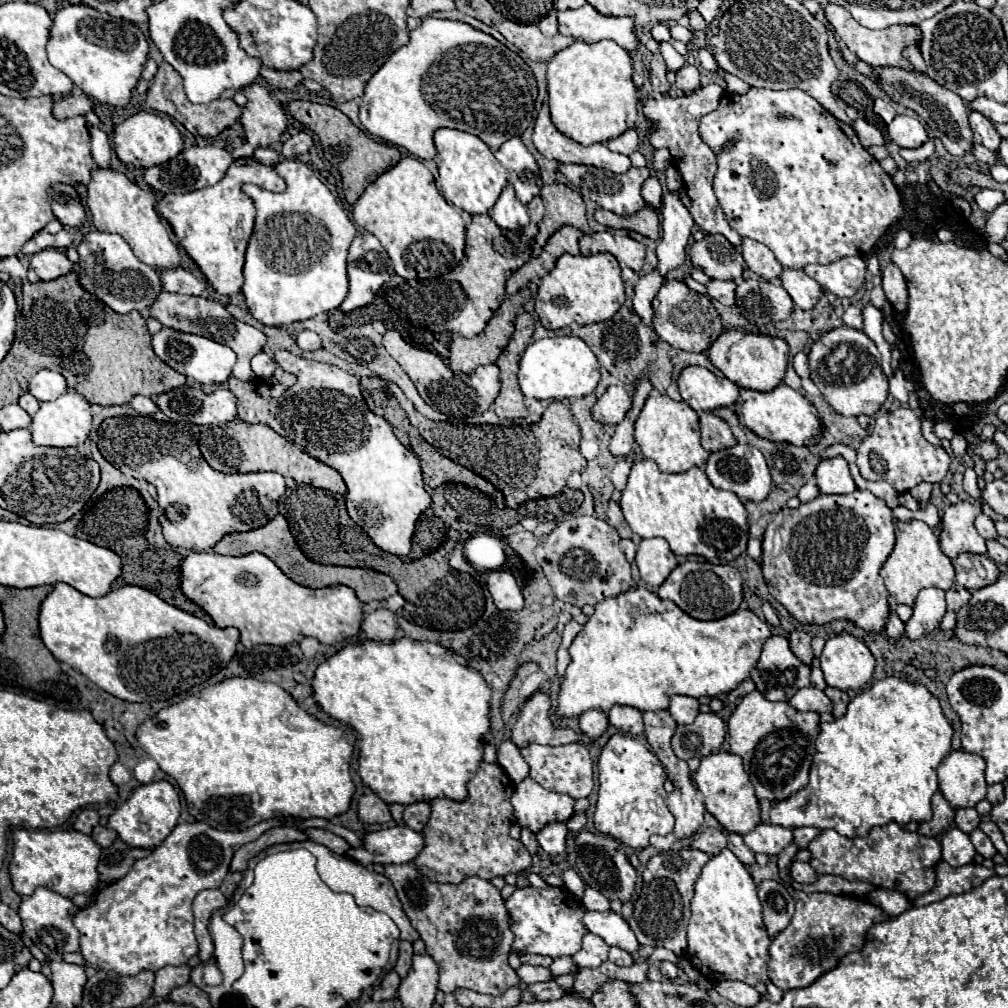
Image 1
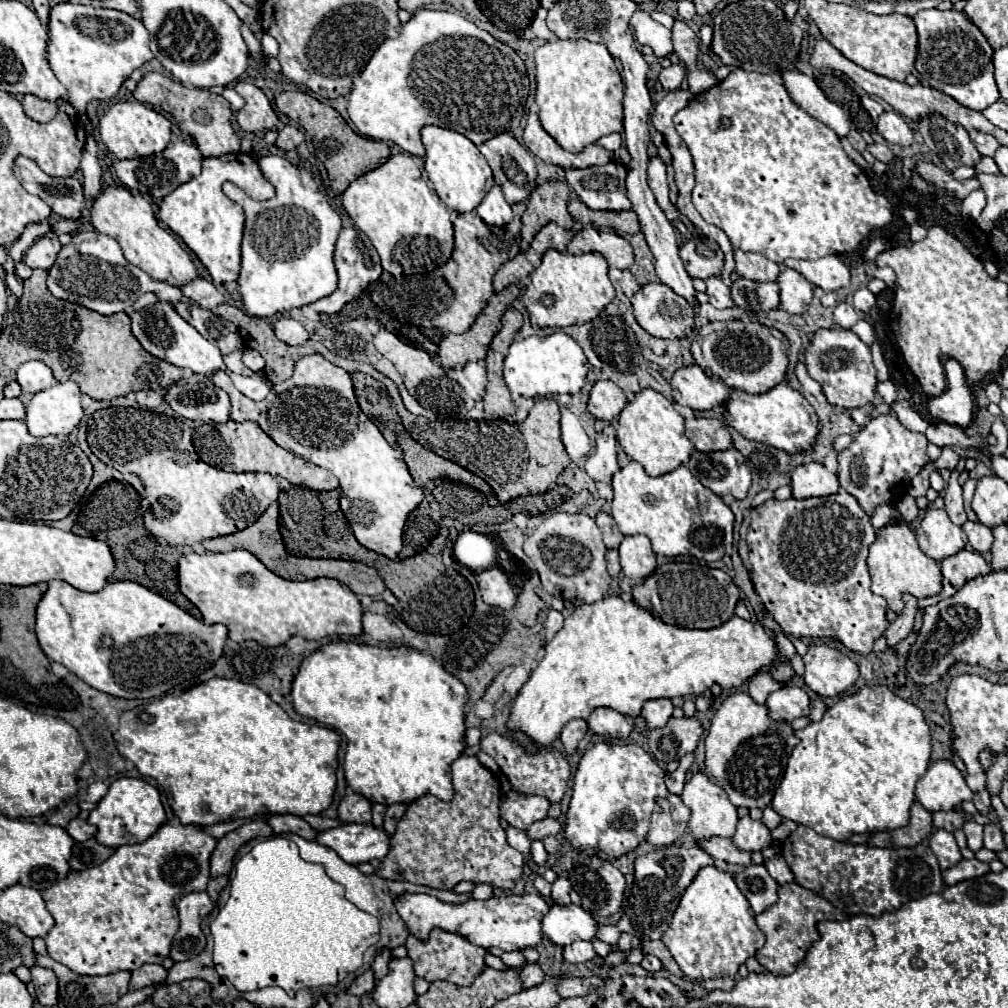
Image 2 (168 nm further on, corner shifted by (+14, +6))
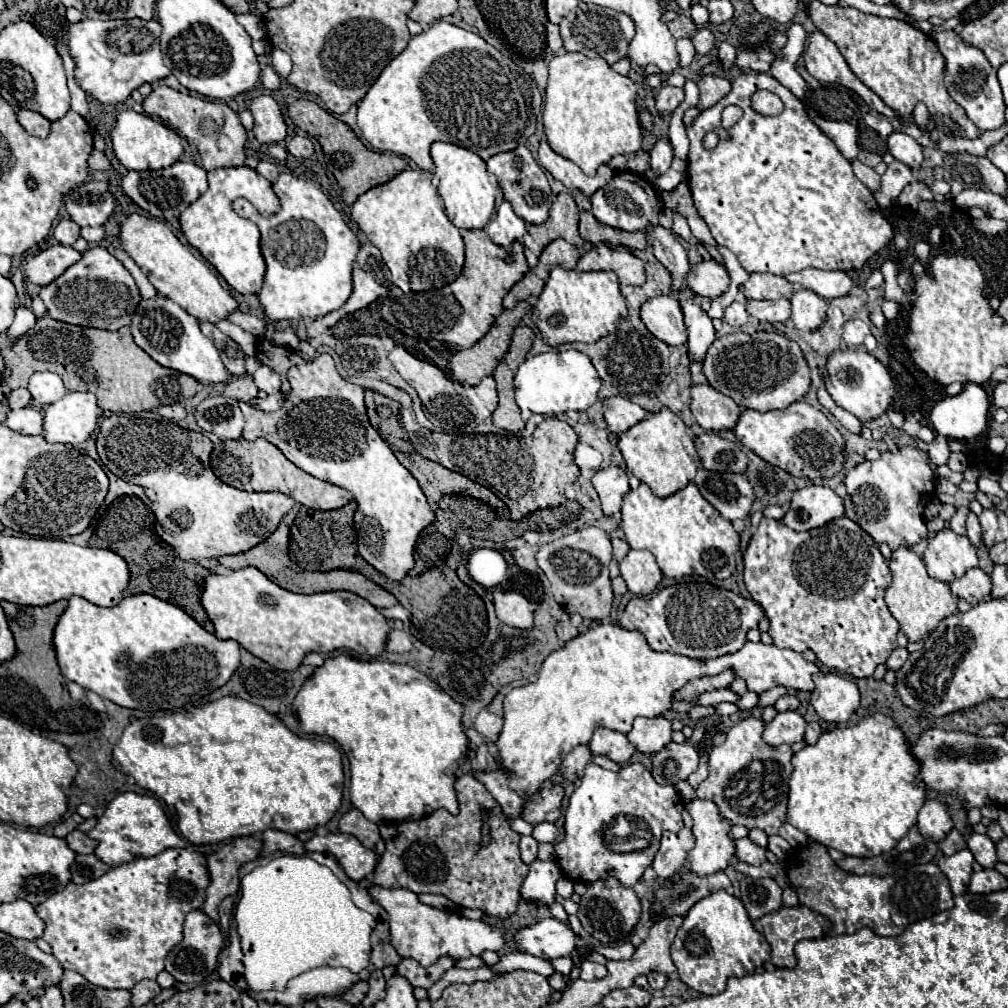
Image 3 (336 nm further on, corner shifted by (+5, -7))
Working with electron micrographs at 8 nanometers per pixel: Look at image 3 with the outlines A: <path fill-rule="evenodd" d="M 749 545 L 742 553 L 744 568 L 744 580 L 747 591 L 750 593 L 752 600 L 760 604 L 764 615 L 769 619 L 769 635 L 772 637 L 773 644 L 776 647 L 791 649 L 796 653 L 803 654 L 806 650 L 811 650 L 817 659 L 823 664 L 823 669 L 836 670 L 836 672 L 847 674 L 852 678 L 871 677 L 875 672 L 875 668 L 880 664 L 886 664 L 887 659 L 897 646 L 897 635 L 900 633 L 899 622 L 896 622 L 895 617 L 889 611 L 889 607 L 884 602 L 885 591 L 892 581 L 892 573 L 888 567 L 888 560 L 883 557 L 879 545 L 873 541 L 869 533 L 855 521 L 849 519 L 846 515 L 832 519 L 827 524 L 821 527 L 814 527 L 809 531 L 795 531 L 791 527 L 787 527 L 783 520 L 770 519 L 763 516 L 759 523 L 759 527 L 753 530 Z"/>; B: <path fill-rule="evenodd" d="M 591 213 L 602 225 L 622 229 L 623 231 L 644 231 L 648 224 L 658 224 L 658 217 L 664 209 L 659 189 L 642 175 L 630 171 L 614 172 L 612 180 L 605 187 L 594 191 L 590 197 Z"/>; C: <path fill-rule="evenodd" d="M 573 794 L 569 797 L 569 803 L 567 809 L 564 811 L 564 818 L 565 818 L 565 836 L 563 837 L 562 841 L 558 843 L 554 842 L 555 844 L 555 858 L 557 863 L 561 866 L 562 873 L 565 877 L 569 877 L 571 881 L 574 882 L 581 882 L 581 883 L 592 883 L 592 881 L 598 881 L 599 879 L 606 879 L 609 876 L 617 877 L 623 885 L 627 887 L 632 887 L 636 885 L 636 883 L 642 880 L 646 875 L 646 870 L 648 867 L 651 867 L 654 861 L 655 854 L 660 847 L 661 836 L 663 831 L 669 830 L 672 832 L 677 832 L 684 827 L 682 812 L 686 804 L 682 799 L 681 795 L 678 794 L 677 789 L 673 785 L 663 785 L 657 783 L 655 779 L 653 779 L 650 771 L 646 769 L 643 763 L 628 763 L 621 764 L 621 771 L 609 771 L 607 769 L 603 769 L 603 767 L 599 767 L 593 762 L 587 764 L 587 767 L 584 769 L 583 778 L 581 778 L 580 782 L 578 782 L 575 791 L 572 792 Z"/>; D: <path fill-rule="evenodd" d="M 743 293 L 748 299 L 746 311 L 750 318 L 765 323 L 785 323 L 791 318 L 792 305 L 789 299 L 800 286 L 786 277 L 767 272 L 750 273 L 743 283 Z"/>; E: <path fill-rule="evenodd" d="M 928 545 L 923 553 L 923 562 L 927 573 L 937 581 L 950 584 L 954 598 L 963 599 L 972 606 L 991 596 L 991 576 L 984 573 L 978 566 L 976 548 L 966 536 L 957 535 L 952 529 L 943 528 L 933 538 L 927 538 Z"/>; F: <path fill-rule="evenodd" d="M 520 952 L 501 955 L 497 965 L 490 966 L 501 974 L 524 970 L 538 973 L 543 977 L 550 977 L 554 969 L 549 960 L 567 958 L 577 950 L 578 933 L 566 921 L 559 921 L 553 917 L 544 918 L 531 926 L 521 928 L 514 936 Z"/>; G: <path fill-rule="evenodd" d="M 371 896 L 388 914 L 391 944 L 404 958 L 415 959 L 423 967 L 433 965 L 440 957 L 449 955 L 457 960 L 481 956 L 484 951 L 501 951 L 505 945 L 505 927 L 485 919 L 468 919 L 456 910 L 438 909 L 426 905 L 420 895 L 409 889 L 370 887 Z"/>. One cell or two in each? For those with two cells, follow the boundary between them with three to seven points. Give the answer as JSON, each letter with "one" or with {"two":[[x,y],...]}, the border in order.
{"A":"one","B":"one","C":"one","D":{"two":[[748,300],[751,298],[775,299],[782,297],[788,300]]},"E":{"two":[[977,566],[968,568],[949,583]]},"F":{"two":[[520,952],[527,952],[548,960]]},"G":"one"}

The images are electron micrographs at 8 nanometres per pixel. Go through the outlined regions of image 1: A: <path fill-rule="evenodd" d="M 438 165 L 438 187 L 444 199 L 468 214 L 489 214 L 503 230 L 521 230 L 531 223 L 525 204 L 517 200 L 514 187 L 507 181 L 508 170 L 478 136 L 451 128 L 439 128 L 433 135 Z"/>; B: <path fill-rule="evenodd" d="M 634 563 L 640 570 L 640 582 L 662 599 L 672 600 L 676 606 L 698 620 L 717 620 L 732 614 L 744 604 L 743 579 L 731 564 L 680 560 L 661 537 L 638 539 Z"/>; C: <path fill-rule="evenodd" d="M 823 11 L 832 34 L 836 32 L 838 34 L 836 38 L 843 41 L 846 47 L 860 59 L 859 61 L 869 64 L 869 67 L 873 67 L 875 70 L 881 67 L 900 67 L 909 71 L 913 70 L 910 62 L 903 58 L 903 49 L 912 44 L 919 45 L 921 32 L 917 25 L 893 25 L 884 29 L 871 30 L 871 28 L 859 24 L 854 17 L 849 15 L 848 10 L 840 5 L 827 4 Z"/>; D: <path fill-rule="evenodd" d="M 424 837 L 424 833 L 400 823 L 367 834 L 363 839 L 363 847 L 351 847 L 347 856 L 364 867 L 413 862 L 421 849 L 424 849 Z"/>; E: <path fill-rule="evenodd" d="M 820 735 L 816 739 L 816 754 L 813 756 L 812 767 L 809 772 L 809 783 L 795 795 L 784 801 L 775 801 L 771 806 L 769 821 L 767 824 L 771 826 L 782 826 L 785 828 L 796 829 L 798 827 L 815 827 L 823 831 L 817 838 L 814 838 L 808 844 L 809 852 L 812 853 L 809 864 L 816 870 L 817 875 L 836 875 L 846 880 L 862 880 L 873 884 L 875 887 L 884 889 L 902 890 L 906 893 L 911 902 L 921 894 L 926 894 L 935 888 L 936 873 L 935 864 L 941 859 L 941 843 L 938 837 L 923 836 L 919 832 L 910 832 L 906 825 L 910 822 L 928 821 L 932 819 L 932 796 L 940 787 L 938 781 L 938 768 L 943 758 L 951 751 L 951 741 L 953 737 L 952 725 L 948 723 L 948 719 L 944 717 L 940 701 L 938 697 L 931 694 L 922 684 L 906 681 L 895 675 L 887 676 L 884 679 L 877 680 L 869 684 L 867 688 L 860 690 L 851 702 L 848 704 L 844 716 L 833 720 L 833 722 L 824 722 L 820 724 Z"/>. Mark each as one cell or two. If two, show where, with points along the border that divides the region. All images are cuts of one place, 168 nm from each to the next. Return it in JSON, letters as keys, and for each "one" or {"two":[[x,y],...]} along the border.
{"A":{"two":[[508,185],[499,193],[488,212]]},"B":{"two":[[681,561],[667,575],[657,588],[657,591]]},"C":"one","D":"one","E":{"two":[[905,825],[892,821],[874,826],[863,836],[851,837],[831,828],[822,830]]}}

